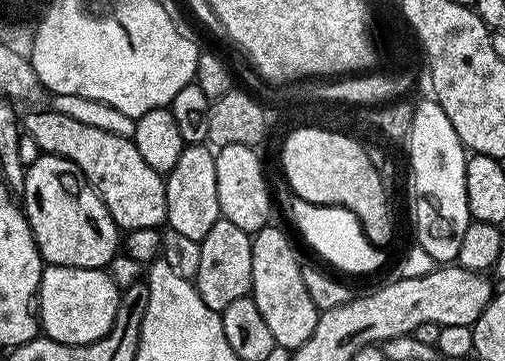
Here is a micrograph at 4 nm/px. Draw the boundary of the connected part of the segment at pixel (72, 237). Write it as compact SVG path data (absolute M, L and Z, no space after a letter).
M41 154L25 167L23 209L42 259L50 266L100 270L119 253L119 231L103 200L71 160Z

